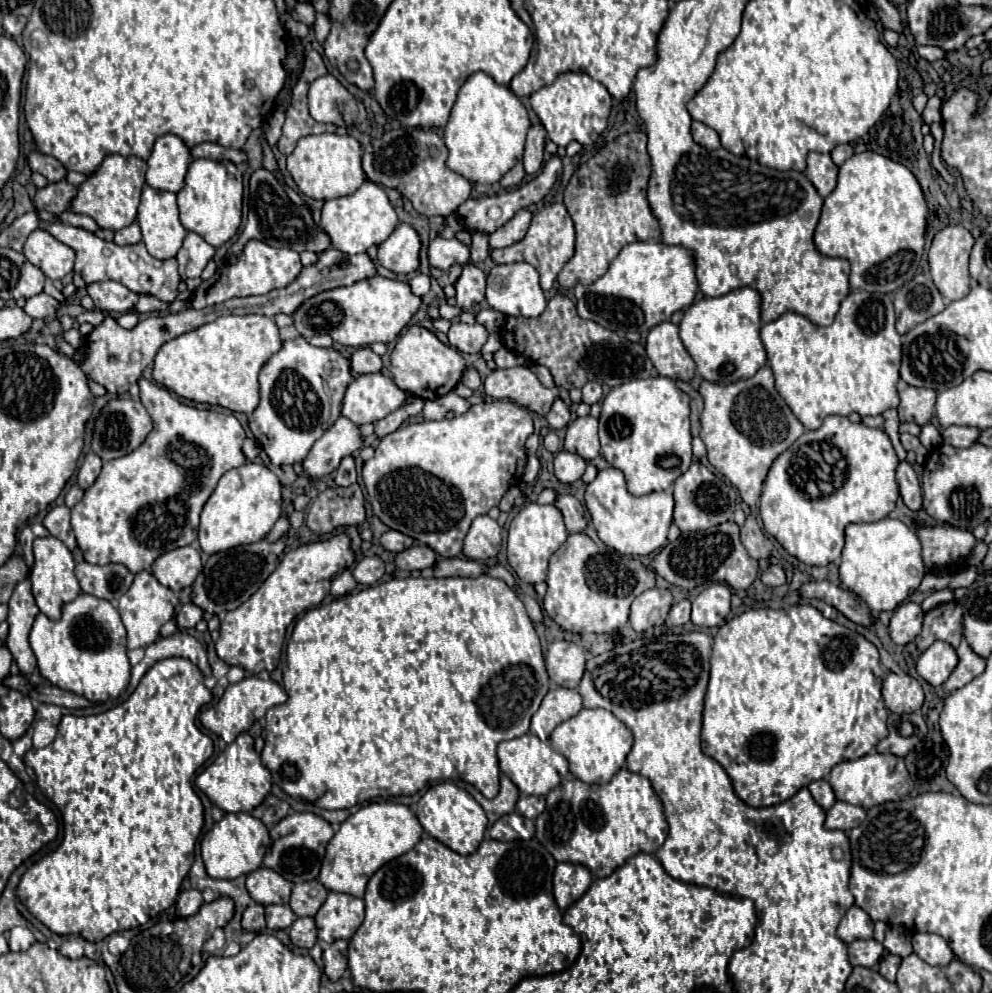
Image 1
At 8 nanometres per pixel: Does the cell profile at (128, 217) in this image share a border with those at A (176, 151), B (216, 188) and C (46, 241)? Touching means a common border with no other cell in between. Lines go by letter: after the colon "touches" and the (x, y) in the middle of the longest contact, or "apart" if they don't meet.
A: touches (144, 173)
B: apart
C: apart

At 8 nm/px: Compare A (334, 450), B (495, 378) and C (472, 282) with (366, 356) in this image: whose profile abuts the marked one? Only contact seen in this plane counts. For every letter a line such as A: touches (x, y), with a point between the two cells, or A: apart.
A: apart
B: apart
C: apart

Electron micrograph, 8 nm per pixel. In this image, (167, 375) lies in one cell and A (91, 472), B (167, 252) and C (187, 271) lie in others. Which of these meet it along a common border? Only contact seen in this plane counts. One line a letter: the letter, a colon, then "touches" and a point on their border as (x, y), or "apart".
A: apart
B: apart
C: apart

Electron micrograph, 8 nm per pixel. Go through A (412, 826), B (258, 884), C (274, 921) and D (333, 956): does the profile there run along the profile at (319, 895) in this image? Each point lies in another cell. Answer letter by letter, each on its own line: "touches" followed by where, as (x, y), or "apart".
A: touches (323, 885)
B: touches (290, 894)
C: touches (292, 911)
D: apart

